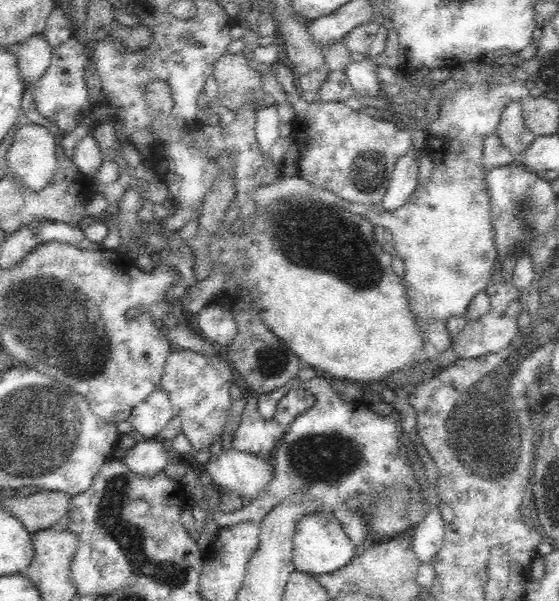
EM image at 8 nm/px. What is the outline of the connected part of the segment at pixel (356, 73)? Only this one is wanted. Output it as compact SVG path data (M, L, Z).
M368 56L362 61L353 61L345 75L360 98L381 96L381 82L377 78L377 64Z

